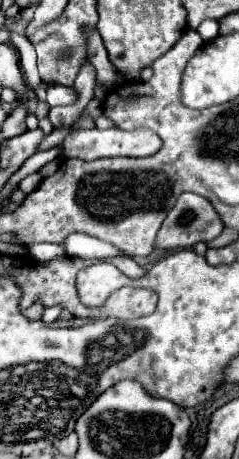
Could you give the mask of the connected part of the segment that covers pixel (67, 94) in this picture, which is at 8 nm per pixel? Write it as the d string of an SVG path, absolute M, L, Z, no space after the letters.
M47 84L47 106L65 106L65 104L73 104L75 98L75 90L67 88L63 84Z

